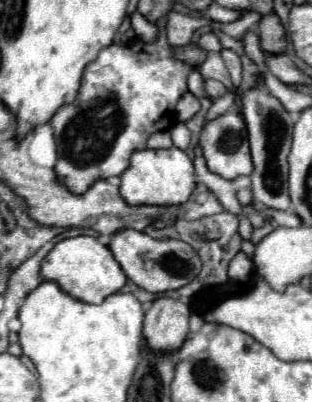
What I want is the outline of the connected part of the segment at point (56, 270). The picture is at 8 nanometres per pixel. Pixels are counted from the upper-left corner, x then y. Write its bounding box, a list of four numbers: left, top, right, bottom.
[41,235,127,303]

